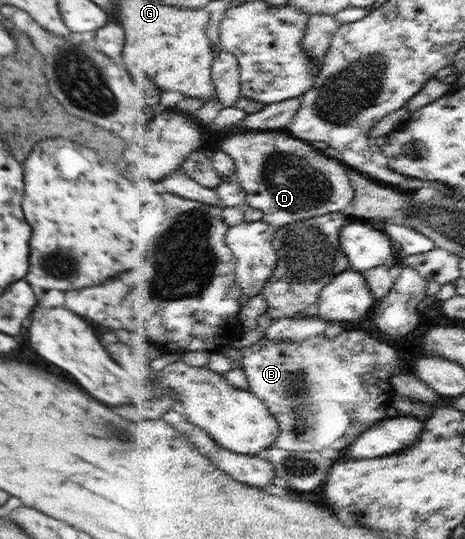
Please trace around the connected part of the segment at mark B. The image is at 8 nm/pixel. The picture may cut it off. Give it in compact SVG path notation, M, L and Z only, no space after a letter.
M347 328L335 339L328 338L325 334L321 334L316 338L310 338L303 342L271 340L271 338L266 336L255 345L244 347L243 351L245 354L244 367L251 384L251 391L255 392L264 402L266 402L274 413L274 416L278 417L281 424L281 435L279 436L277 446L286 450L340 452L340 454L344 454L344 452L346 452L346 446L354 444L360 435L364 435L365 432L369 431L376 423L380 423L381 420L389 417L388 408L390 408L392 402L397 397L395 386L393 385L393 378L396 375L401 375L405 372L402 371L402 368L400 367L400 360L402 360L400 350L394 348L392 344L388 344L388 342L382 342L382 340L374 338L374 334L370 334L370 332L366 332L364 329Z

